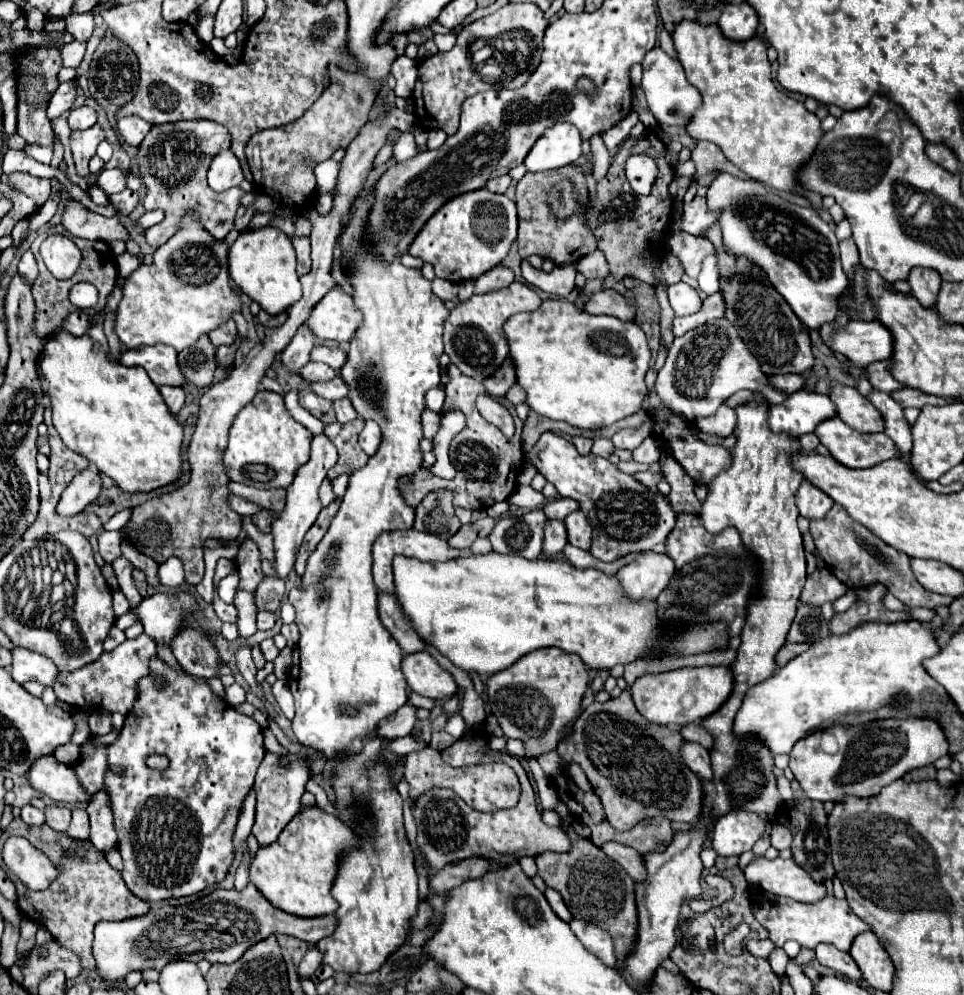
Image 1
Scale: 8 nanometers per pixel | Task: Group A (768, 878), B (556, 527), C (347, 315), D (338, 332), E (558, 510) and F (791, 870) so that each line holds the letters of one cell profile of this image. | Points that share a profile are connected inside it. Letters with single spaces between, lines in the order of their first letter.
A F
B
C D
E

